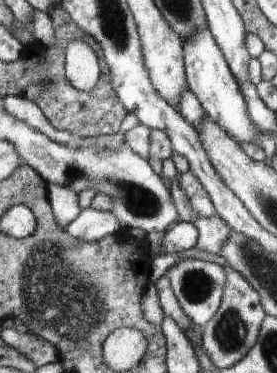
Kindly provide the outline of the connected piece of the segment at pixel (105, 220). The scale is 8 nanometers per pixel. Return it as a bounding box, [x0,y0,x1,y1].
[67,205,119,242]

